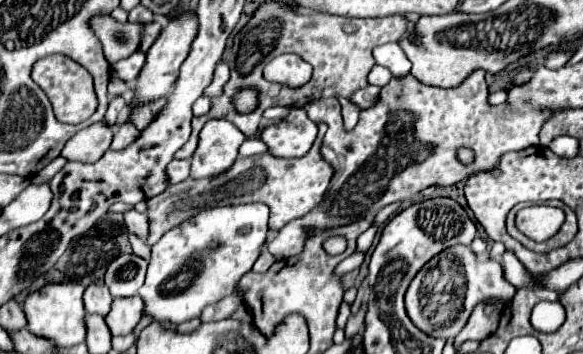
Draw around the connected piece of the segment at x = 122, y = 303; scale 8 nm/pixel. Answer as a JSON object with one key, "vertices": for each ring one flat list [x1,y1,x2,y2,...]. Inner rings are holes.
{"vertices":[[139,295,113,299,113,313,109,313,105,321,109,323,109,329,113,331,113,335,129,335,135,329,135,325,141,321,143,309,145,309,145,303]]}

